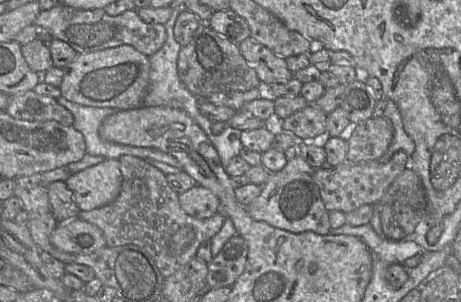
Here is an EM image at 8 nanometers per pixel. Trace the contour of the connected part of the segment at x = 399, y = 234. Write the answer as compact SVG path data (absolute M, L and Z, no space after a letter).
M410 168L393 181L378 205L383 237L390 241L400 241L413 233L428 215L422 181Z

